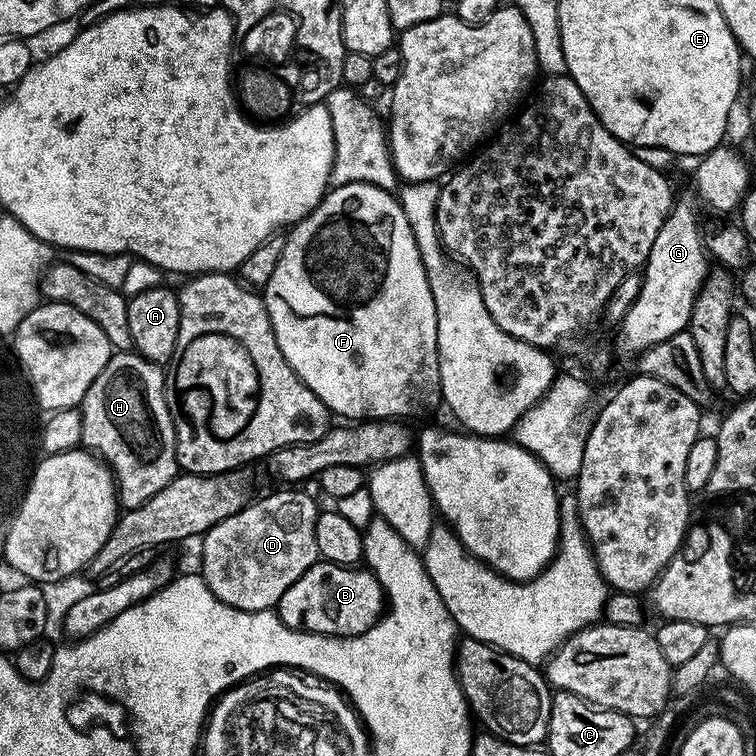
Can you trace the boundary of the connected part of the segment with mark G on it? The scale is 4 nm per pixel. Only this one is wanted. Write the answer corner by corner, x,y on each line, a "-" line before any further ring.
673,203
672,213
666,218
662,230
658,230
658,238
654,238
654,246
642,265
642,290
638,290
634,306
630,306
618,325
621,346
628,352
639,354
685,331
694,310
696,295
709,270
710,260
706,255
702,228
700,232
700,224
696,221
695,206

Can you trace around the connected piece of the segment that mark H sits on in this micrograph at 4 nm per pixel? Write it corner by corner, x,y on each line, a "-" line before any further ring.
136,351
116,352
108,359
102,374
90,382
90,390
86,390
78,407
82,414
81,445
93,456
100,457
112,469
112,479
116,482
116,494
121,509
142,506
162,486
170,486
170,482
181,471
176,461
176,435
174,422
170,418
170,410
166,402
166,372
161,365
150,362
139,356

